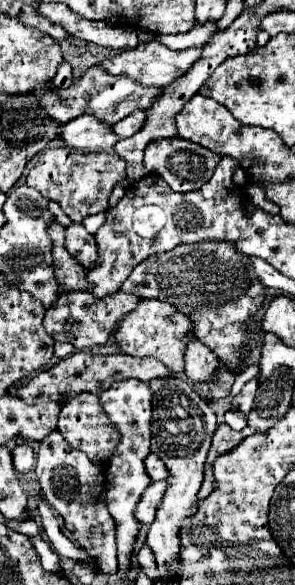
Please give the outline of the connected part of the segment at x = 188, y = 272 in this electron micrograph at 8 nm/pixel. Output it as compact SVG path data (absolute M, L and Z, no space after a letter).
M194 242L146 258L134 268L120 288L138 298L154 298L174 304L178 312L190 316L192 332L220 360L240 368L240 348L244 346L244 322L252 318L264 302L264 286L254 276L248 258L226 242Z

